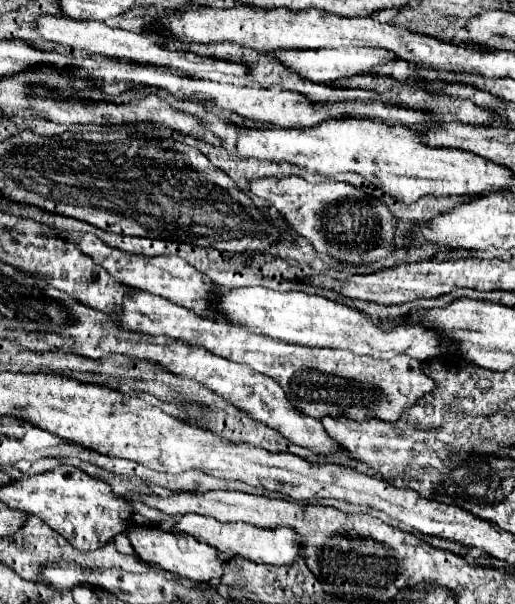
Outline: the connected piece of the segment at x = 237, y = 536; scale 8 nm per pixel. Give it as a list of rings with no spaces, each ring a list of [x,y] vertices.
[[[186,514],[182,516],[182,520],[178,524],[174,524],[170,528],[172,532],[186,532],[188,536],[194,536],[198,542],[210,544],[220,552],[230,552],[234,556],[258,562],[258,564],[274,564],[274,566],[282,566],[282,564],[290,564],[294,562],[302,550],[298,544],[298,534],[292,528],[276,528],[276,530],[262,530],[244,522],[228,522],[222,524],[214,518],[208,516],[198,516],[198,514]]]

